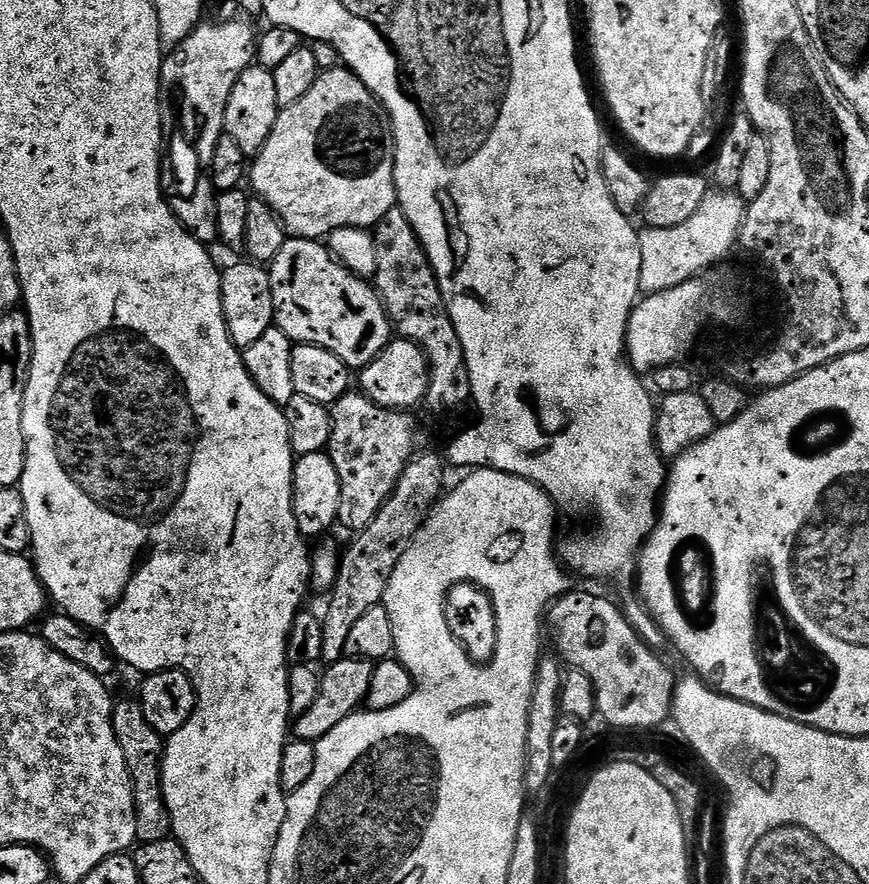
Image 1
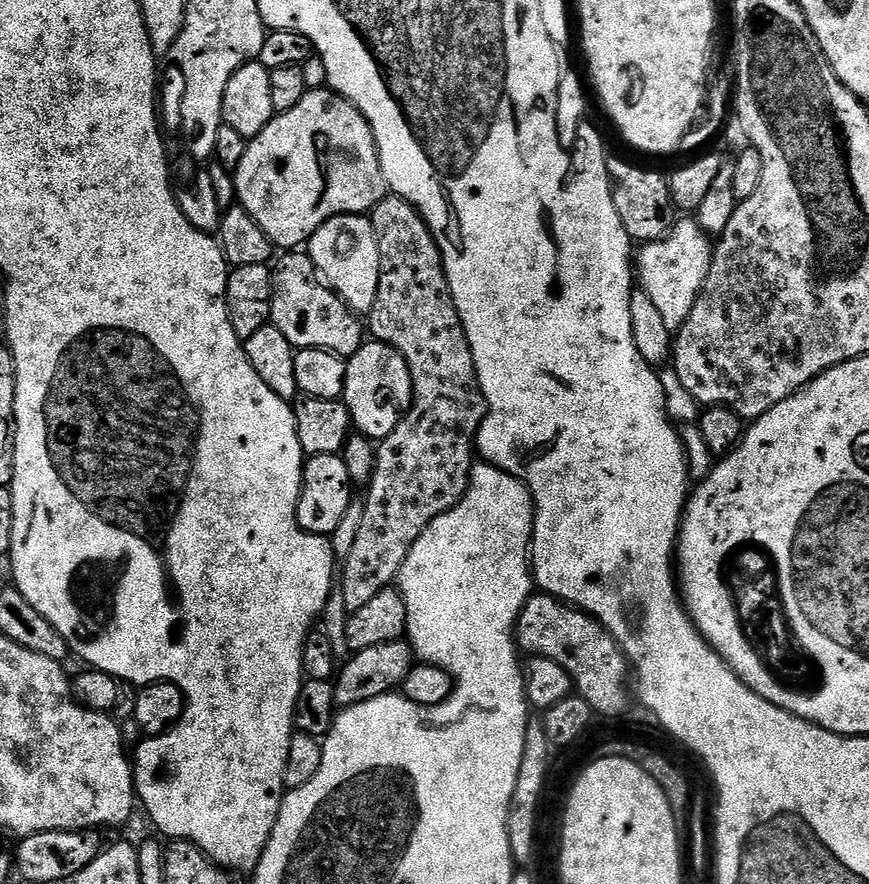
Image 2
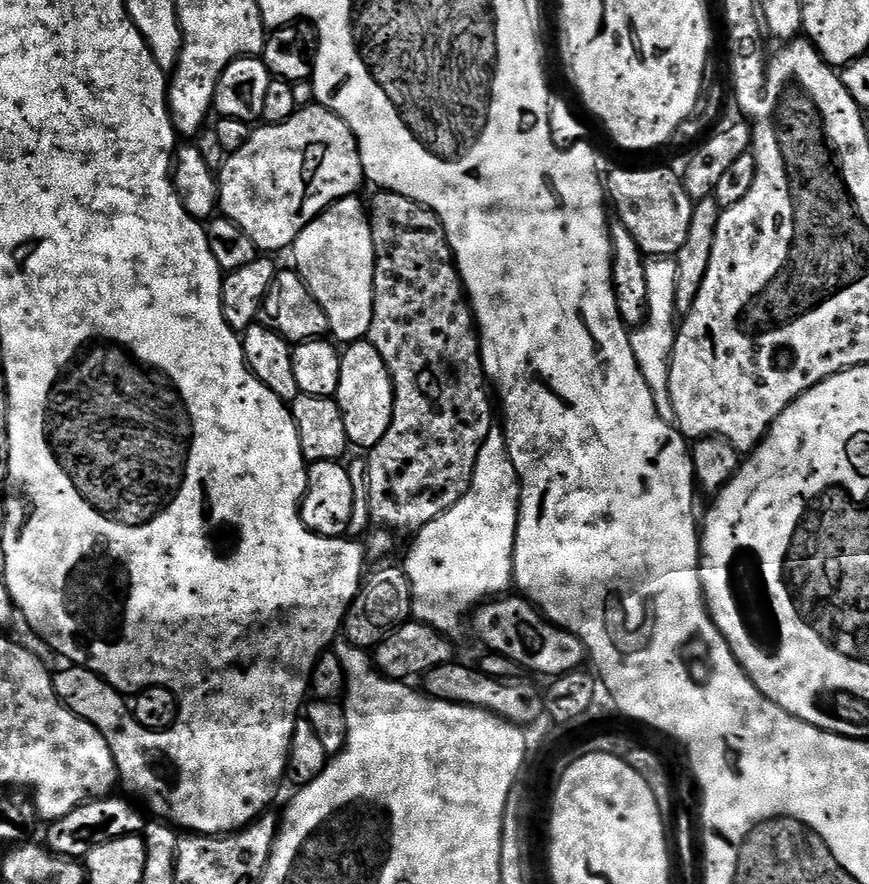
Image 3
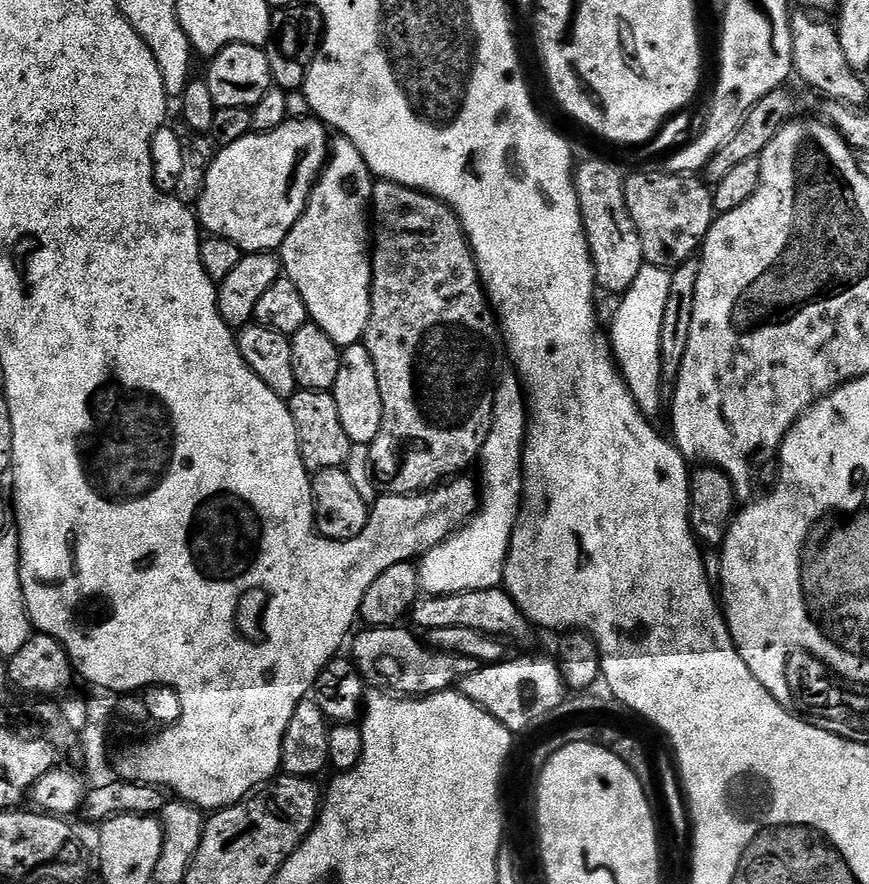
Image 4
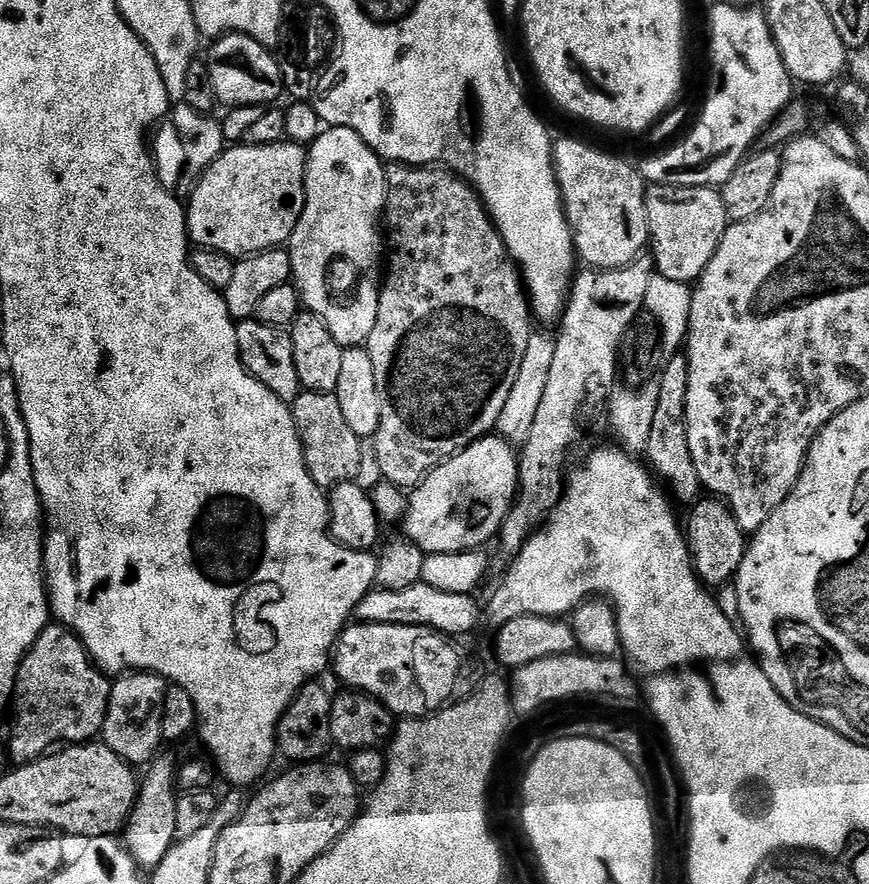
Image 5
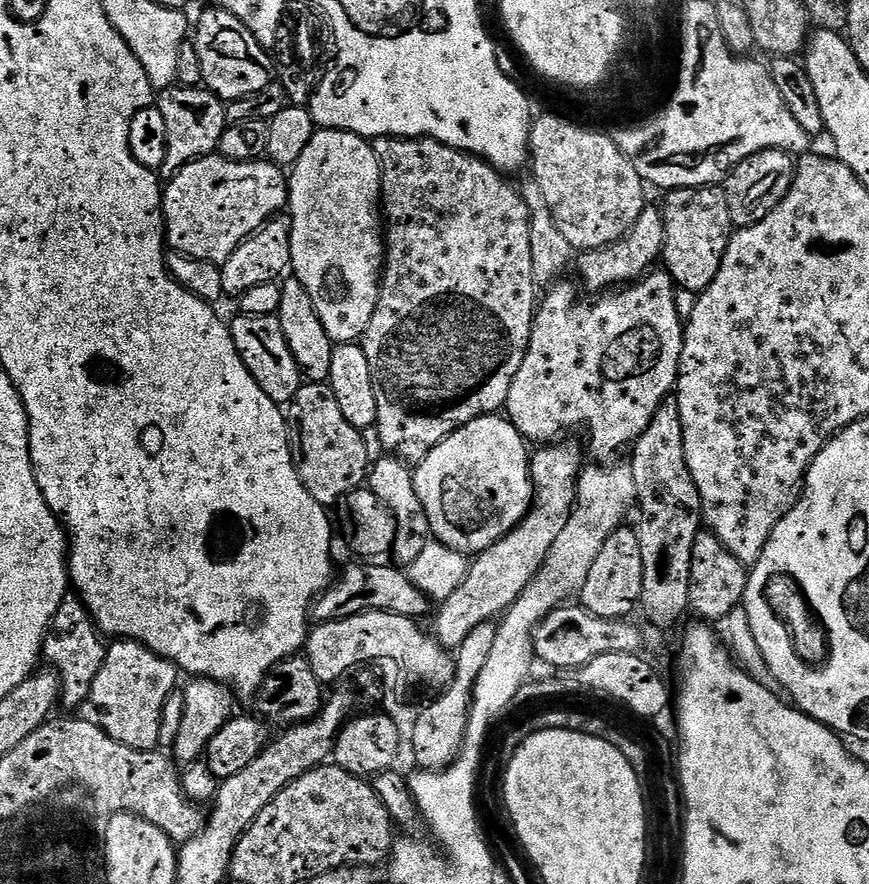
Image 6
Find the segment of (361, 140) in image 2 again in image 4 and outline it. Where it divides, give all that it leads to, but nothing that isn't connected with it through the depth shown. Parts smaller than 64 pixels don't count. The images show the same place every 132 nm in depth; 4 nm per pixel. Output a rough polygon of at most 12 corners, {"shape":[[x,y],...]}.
{"shape":[[289,118],[213,155],[199,227],[275,253],[328,163]]}

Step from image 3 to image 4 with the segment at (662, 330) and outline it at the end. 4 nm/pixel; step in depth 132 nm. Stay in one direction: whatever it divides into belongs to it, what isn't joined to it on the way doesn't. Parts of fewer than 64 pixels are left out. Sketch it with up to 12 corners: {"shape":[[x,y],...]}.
{"shape":[[633,286],[610,343],[649,418],[664,392],[667,291]]}

